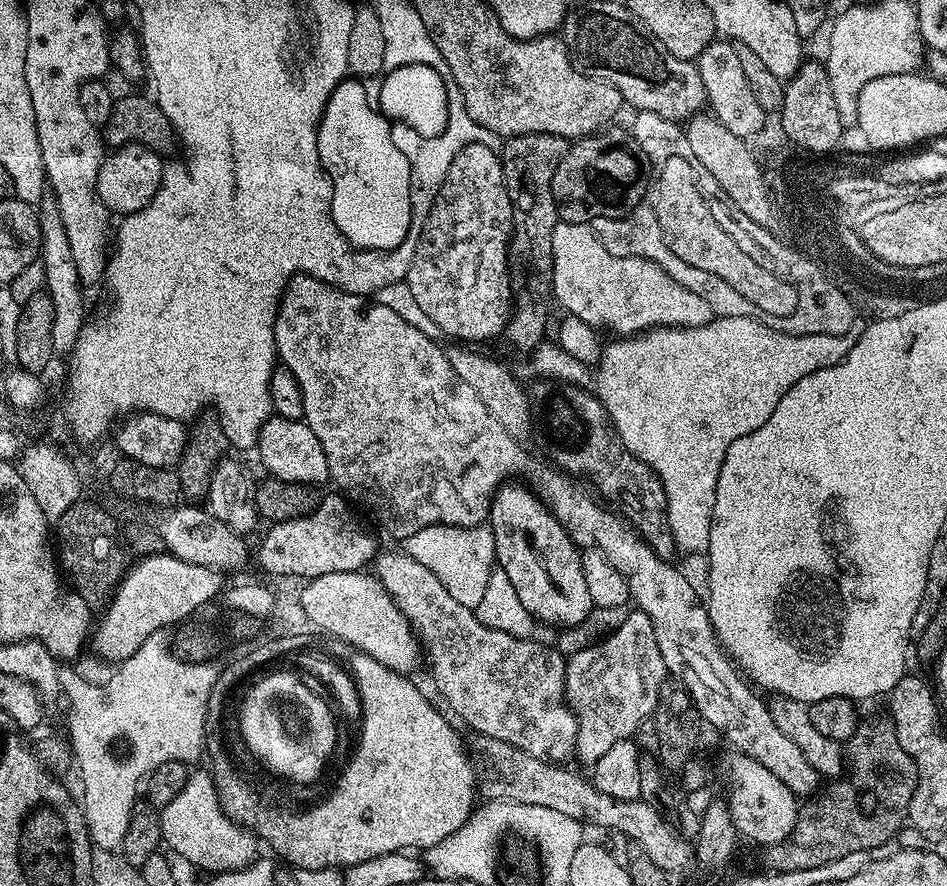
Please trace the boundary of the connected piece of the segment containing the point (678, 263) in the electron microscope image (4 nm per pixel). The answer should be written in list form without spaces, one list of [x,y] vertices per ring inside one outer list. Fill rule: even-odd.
[[[645,202],[639,204],[630,215],[622,220],[594,218],[590,227],[594,238],[598,238],[598,242],[602,242],[602,247],[618,258],[641,256],[654,263],[660,260],[658,267],[670,279],[678,282],[678,286],[690,290],[690,294],[698,294],[698,298],[702,298],[702,302],[710,302],[710,306],[716,306],[718,316],[725,316],[726,318],[755,316],[757,310],[754,302],[746,302],[746,298],[742,298],[742,294],[738,294],[738,290],[734,290],[734,286],[730,286],[730,282],[722,282],[722,278],[718,278],[714,274],[706,274],[706,270],[698,270],[694,266],[682,262],[682,258],[668,256],[668,250],[664,252],[665,244],[660,244],[660,238],[663,234],[656,232],[656,228],[652,228],[652,215],[655,213],[655,207],[651,203]]]

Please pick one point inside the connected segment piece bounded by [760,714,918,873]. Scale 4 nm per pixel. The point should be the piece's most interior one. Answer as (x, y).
(857, 814)

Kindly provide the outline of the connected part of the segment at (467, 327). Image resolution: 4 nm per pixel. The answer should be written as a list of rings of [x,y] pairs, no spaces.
[[[471,144],[454,158],[432,204],[410,270],[406,277],[412,300],[456,342],[492,340],[507,329],[513,297],[510,295],[508,245],[512,235],[512,203],[504,185],[504,166],[497,149]]]

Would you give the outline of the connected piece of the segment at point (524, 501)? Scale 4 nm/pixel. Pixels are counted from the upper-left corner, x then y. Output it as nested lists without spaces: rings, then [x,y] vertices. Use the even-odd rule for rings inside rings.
[[[524,482],[501,484],[492,494],[487,523],[494,534],[499,571],[510,578],[522,606],[526,606],[537,621],[544,623],[545,620],[560,628],[582,622],[594,605],[582,575],[581,549],[531,487]]]

